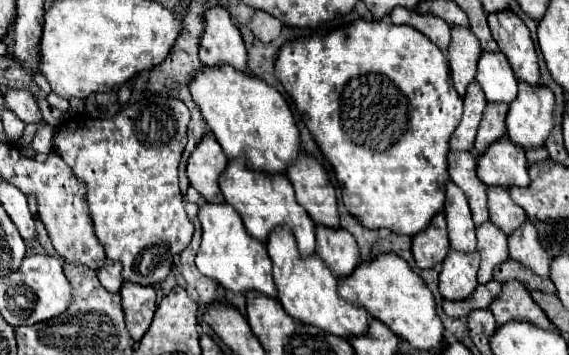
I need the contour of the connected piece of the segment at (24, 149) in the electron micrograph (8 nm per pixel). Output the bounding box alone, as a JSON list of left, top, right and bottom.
[16,123,42,159]

